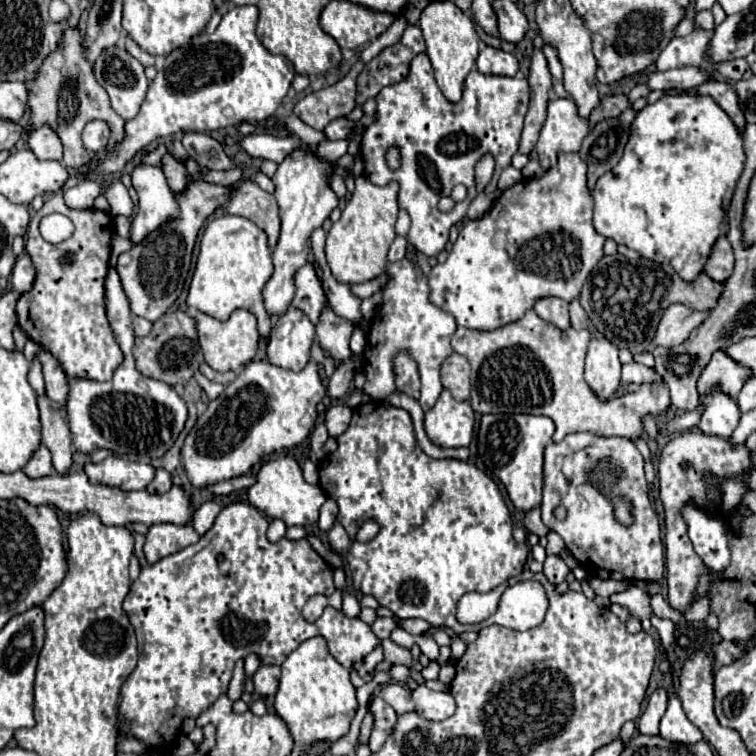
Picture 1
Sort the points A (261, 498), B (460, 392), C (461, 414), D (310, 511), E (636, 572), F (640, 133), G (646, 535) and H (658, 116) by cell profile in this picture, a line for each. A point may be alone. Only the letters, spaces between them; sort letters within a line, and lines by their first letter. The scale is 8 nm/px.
A D
B
C
E G
F H

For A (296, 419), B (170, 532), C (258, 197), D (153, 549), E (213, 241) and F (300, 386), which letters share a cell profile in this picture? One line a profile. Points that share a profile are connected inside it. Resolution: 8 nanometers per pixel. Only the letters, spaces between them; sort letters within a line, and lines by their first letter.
A F
B D
C
E

